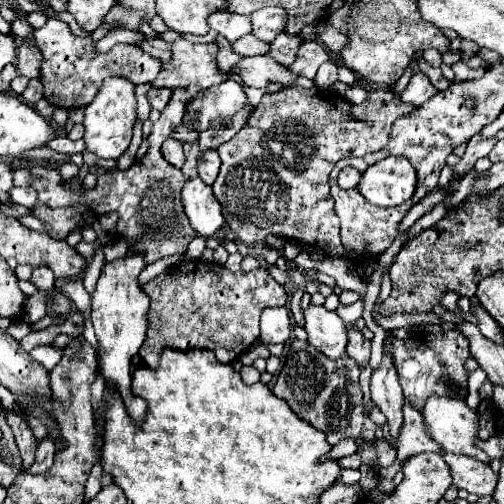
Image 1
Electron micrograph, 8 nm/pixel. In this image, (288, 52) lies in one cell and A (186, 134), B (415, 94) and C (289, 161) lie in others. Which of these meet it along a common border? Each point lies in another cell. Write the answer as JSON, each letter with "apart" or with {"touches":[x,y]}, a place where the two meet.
{"A":"apart","B":"apart","C":"apart"}

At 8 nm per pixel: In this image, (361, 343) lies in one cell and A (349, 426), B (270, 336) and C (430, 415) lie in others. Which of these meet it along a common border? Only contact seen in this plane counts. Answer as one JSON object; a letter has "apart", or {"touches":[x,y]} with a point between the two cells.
{"A":{"touches":[354,360]},"B":"apart","C":"apart"}

